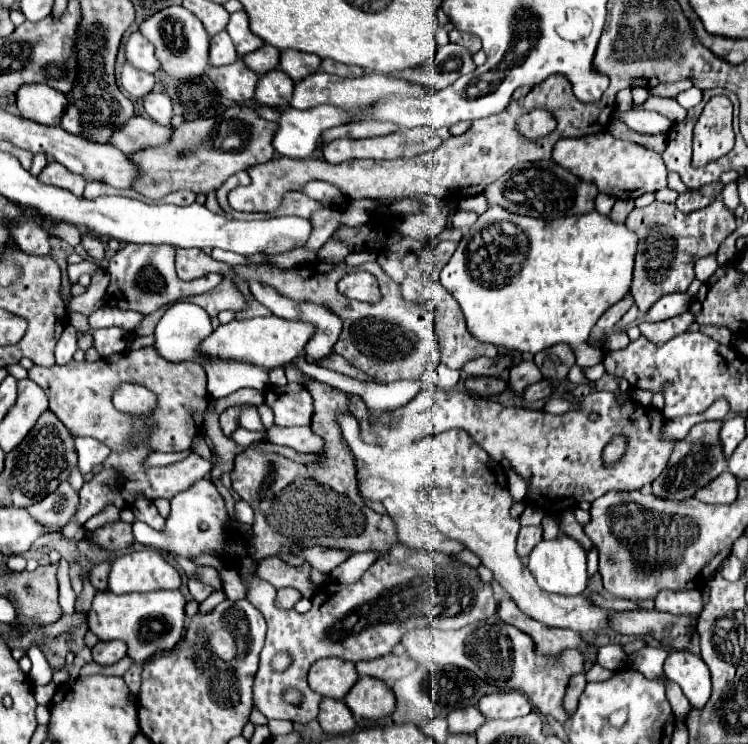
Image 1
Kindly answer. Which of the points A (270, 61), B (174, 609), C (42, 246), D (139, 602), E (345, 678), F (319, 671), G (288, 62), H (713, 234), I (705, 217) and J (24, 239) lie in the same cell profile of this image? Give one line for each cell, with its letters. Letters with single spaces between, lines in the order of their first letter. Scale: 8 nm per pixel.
A
B D
C J
E F
G
H I

